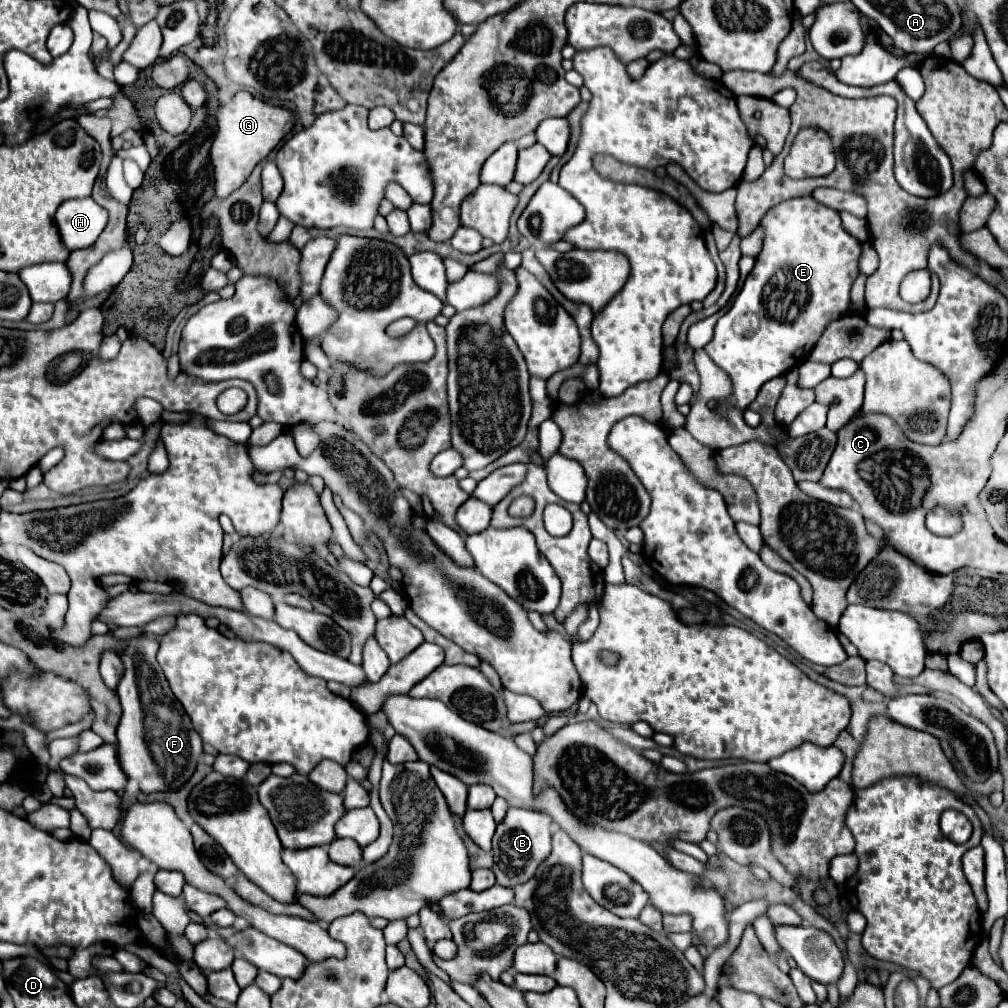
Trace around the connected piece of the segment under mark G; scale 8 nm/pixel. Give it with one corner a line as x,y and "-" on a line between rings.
239,91
229,103
221,105
217,111
217,137
209,149
209,159
215,173
215,197
225,199
233,191
237,191
253,167
265,159
279,141
291,131
295,115
283,107
267,105
247,91

